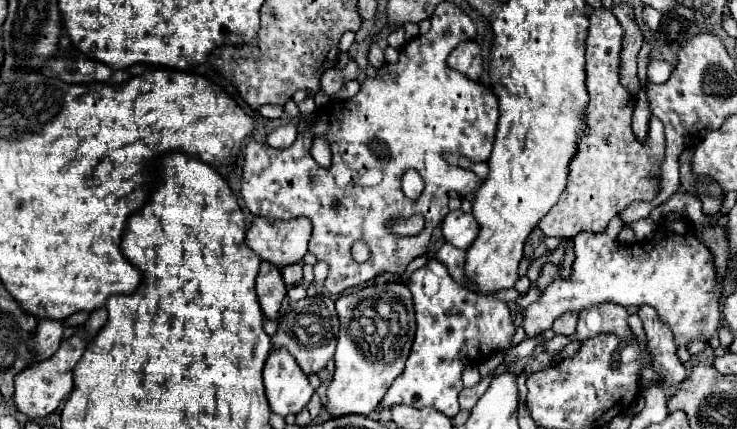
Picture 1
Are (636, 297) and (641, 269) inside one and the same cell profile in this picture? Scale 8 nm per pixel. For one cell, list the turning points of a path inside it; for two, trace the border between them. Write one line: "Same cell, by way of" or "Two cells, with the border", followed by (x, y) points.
Same cell, by way of (639, 283)

